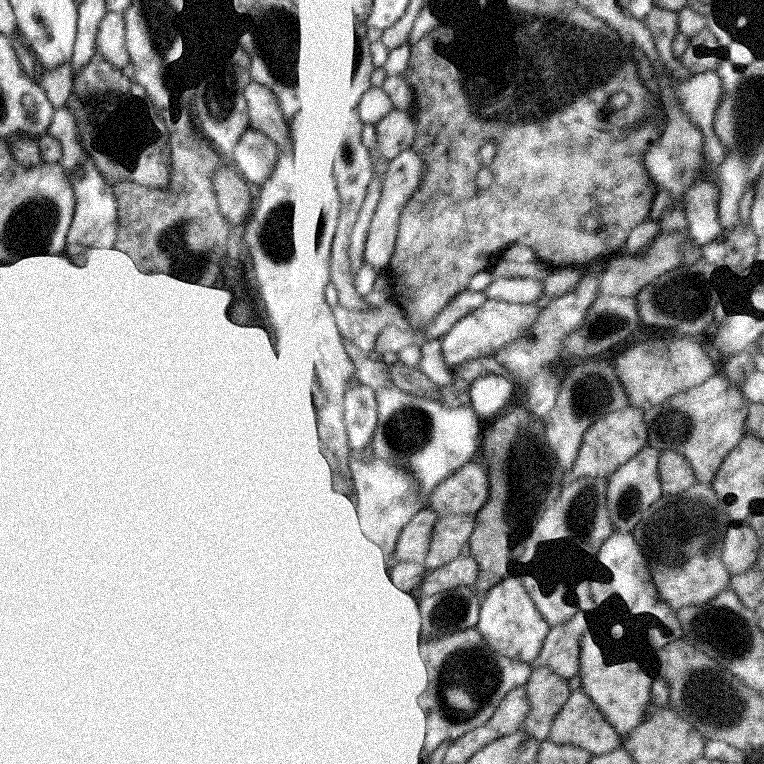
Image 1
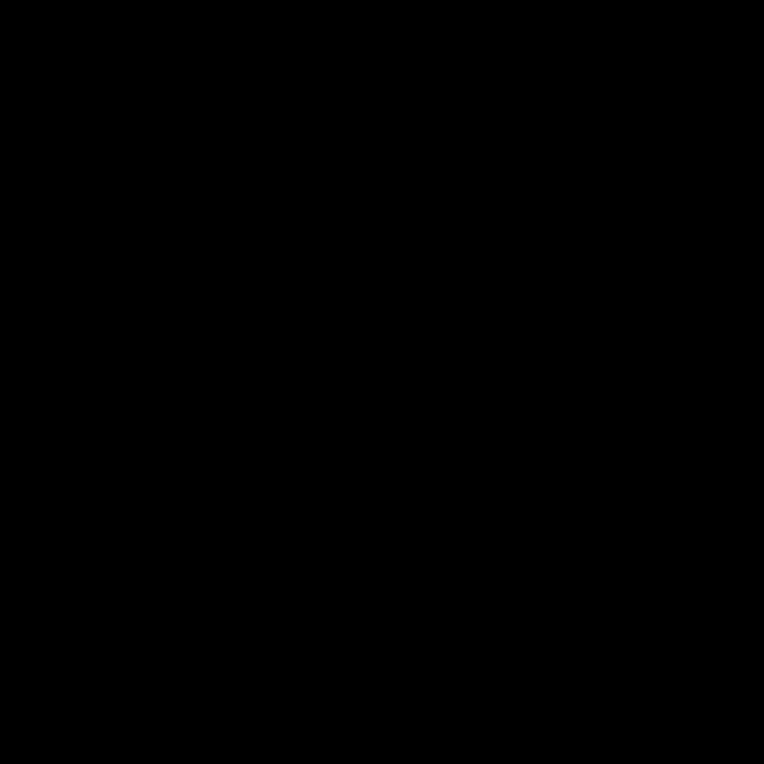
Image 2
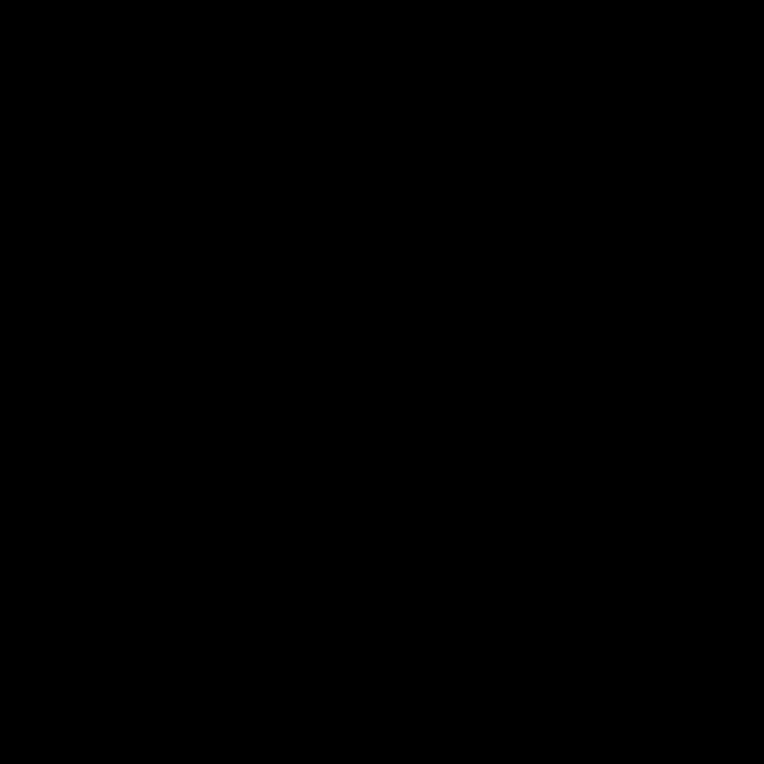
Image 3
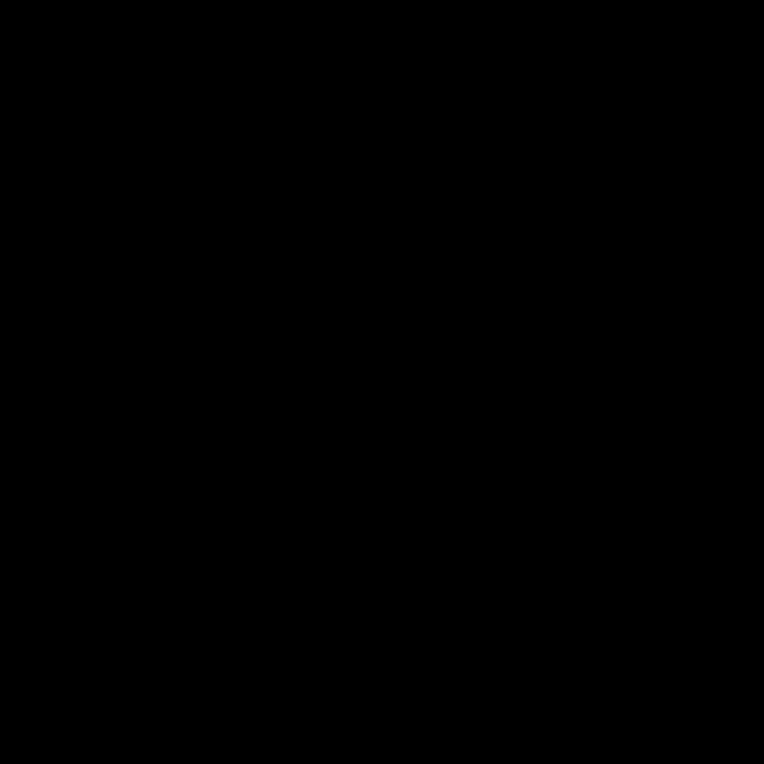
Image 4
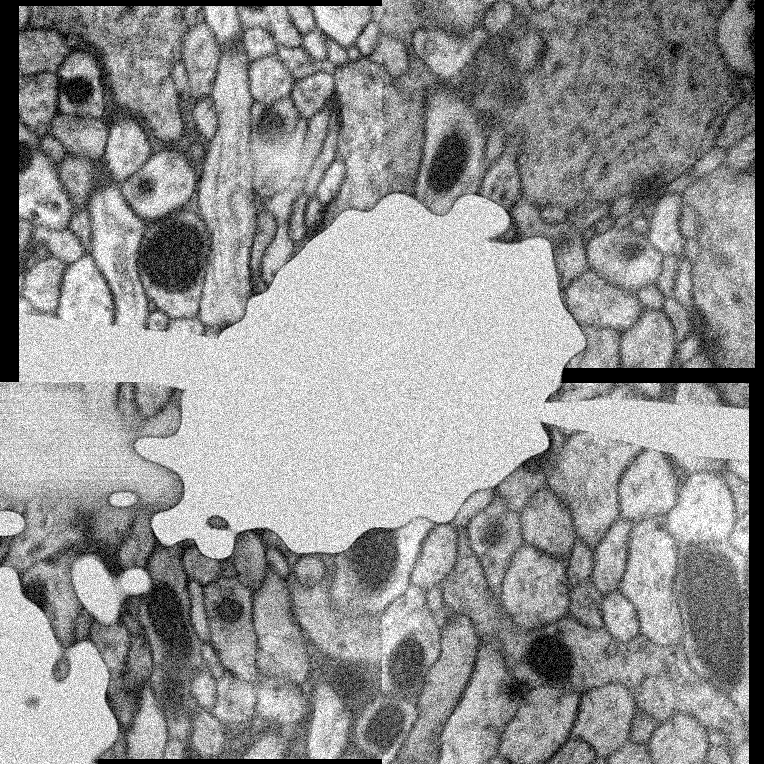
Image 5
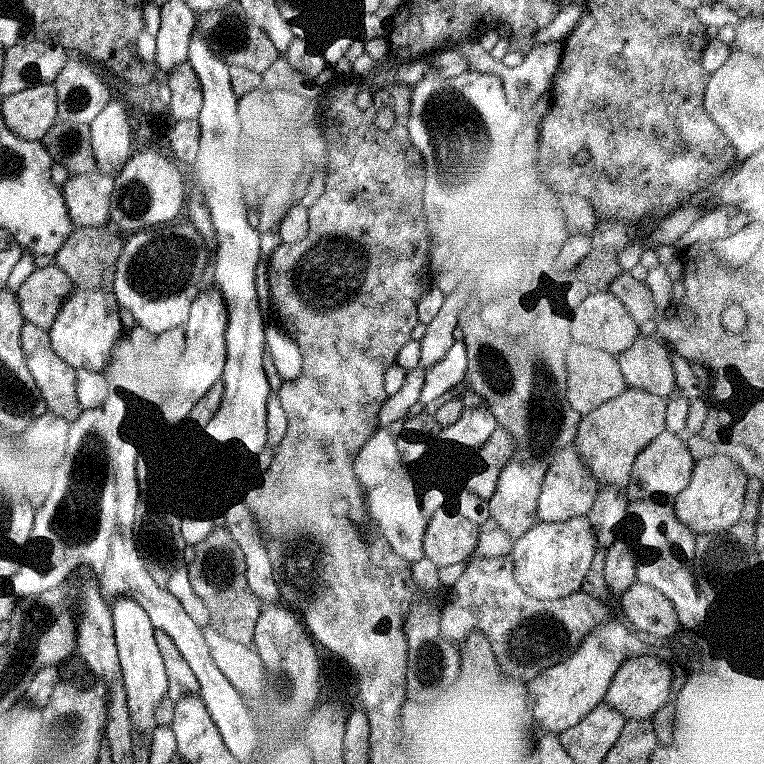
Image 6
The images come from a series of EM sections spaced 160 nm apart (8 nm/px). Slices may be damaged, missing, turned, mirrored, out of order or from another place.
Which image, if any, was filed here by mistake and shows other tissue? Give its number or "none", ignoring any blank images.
none

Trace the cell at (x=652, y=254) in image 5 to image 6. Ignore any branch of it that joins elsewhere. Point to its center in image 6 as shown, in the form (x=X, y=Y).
(x=636, y=295)

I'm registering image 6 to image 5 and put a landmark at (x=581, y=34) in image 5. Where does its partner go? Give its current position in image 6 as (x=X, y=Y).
(x=587, y=76)

